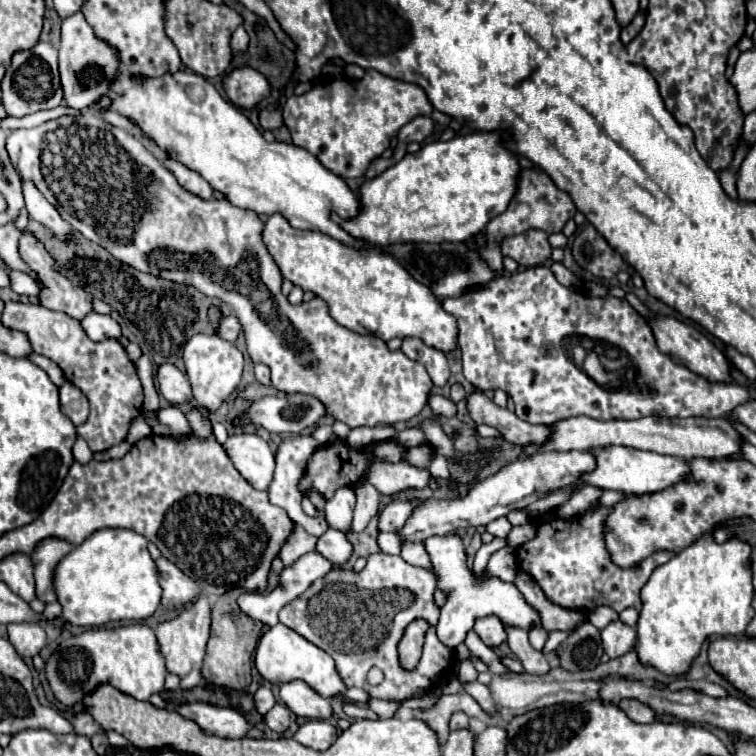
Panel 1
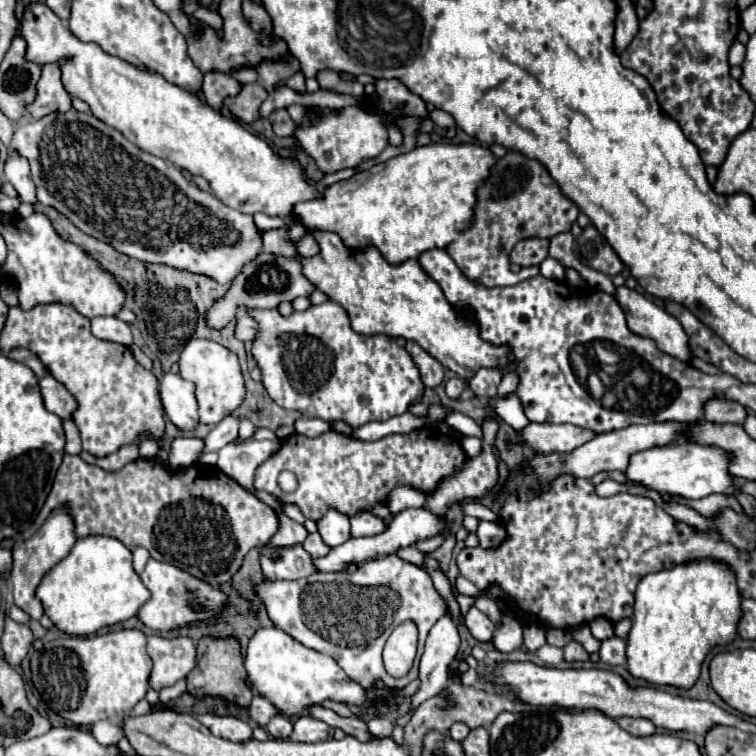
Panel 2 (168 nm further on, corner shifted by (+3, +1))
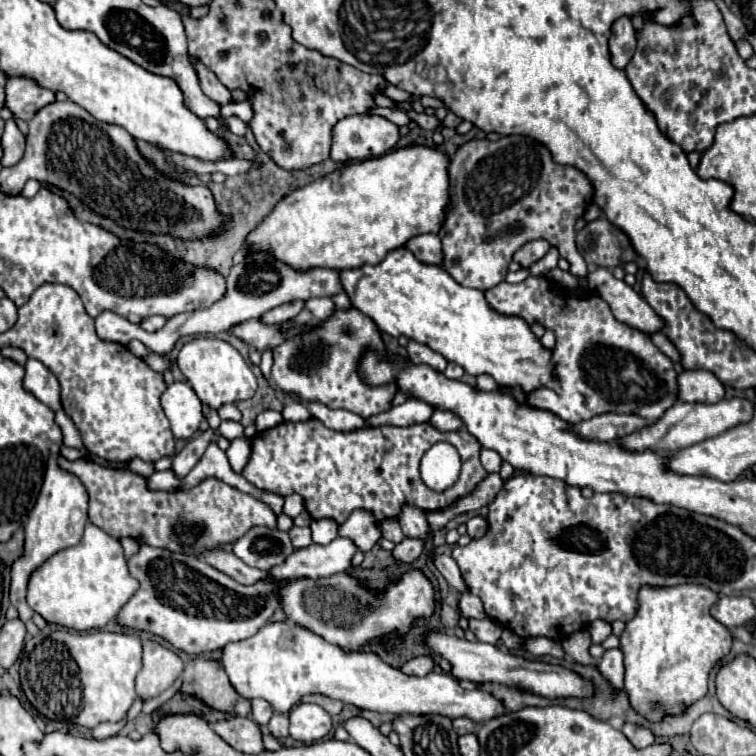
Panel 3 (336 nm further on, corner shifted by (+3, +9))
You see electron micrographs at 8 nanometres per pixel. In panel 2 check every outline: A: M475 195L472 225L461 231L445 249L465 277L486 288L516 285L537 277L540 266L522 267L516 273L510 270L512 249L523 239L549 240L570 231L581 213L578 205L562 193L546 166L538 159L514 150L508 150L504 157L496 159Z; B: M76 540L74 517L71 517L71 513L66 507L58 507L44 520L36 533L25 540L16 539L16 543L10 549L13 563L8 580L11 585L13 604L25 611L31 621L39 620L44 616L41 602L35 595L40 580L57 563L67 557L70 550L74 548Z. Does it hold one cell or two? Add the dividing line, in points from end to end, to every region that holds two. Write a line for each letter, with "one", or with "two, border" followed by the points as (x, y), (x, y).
A: one
B: one

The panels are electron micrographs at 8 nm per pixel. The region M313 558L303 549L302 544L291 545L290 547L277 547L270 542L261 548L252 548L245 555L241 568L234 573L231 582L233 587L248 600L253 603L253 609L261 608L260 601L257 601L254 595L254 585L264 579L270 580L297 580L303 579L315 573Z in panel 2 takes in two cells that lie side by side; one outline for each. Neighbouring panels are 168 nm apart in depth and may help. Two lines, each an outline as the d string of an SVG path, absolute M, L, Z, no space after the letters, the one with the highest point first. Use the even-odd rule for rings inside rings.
M270 542L260 548L259 565L265 579L297 580L316 572L313 558L302 544L277 547Z
M252 548L245 555L241 568L234 573L231 582L233 587L248 600L253 603L253 609L261 608L260 601L257 601L254 595L254 585L264 580L261 567L259 565L260 548Z

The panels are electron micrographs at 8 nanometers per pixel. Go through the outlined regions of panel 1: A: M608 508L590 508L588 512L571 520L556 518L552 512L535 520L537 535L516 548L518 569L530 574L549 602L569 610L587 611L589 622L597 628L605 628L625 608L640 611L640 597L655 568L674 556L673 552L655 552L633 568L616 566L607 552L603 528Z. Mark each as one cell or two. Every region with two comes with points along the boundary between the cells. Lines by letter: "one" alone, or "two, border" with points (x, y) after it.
A: two, border (588, 612), (599, 605), (609, 605), (618, 612)

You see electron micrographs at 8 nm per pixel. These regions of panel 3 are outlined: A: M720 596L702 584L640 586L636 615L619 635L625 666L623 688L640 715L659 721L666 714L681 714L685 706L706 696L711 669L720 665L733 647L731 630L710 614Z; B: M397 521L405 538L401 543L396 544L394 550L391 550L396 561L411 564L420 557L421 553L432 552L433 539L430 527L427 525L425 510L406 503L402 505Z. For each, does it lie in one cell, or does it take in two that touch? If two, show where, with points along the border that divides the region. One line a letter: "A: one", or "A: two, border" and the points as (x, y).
A: one
B: two, border (405, 537), (423, 537), (426, 540), (424, 545), (426, 550)

